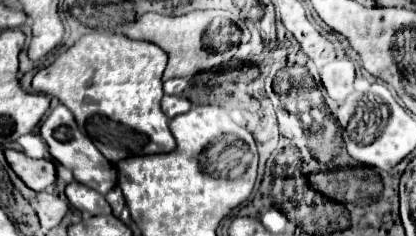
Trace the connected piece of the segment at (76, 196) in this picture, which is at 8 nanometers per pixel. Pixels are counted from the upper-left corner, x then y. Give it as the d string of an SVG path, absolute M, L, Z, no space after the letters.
M70 183L66 187L66 197L70 201L72 207L76 207L82 213L90 213L90 215L108 215L112 213L108 201L104 199L104 195L96 193L94 189L82 185L82 183Z

